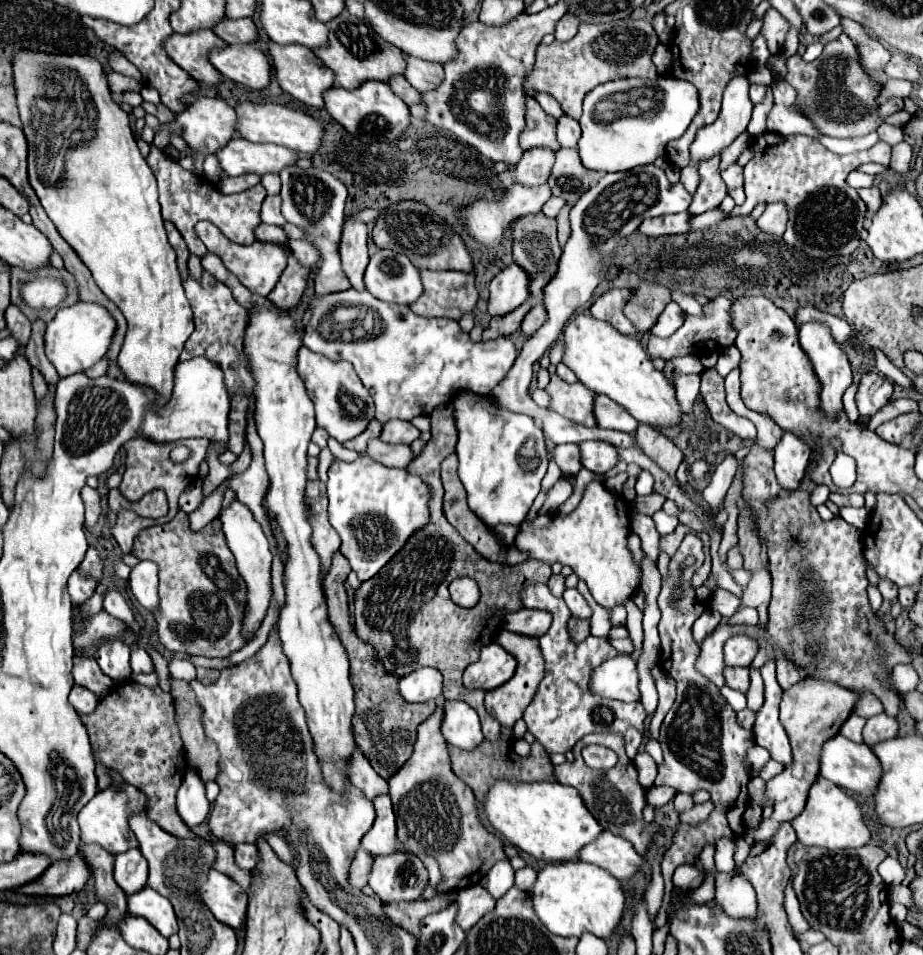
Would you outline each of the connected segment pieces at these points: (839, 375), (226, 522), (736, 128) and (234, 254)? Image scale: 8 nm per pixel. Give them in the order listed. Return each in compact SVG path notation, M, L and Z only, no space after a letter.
M808 321L808 323L800 325L800 345L806 351L806 355L810 357L814 371L822 383L822 393L820 393L822 411L826 415L838 413L842 409L842 395L848 389L848 385L852 383L852 371L850 371L850 361L848 361L846 353L836 345L828 325L820 323L820 321Z
M232 501L228 507L224 507L218 515L218 519L224 525L224 535L226 535L226 543L228 549L232 551L234 559L236 559L236 567L240 571L240 577L246 583L248 589L248 603L246 603L246 611L244 611L244 619L242 619L242 635L248 639L248 635L252 637L254 631L260 627L260 623L266 617L266 611L270 607L270 597L272 597L272 583L270 583L270 565L272 565L272 553L270 553L270 543L262 531L262 525L254 519L252 511L240 503L240 501Z
M738 75L738 77L732 77L724 89L724 97L722 97L722 111L718 115L718 119L714 121L714 125L708 125L708 127L702 127L698 133L696 133L696 139L694 143L690 145L690 165L684 167L680 171L680 183L684 185L684 189L694 195L696 189L698 189L698 165L714 155L720 155L740 133L746 131L748 123L750 123L750 115L752 115L752 101L748 97L748 79L746 75Z
M198 221L194 227L196 235L200 237L200 241L206 245L206 249L214 255L218 255L222 259L222 263L226 265L226 269L230 273L234 273L238 277L238 281L252 293L258 293L262 297L266 297L274 285L280 279L280 273L286 267L286 257L288 257L288 247L284 245L276 245L276 243L262 243L256 241L252 245L238 245L234 241L230 241L214 223L208 221Z

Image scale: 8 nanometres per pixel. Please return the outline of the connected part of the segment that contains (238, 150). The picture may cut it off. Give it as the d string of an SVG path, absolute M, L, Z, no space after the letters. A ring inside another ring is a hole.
M242 137L232 139L216 157L226 175L280 173L284 167L292 167L298 161L298 153L288 147L252 143Z

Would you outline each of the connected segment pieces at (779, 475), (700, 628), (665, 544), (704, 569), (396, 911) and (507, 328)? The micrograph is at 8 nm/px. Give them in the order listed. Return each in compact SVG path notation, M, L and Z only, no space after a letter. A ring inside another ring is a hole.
M784 433L784 437L774 449L774 473L778 483L788 491L796 491L800 487L808 463L810 447L796 435Z
M706 611L706 613L702 613L702 615L694 621L694 625L692 625L694 641L696 641L698 645L702 645L702 641L718 627L720 621L722 621L722 615L716 613L716 611Z
M678 525L674 533L670 533L670 535L662 535L660 549L662 549L662 551L666 551L668 555L674 555L674 553L676 553L676 549L678 549L678 545L682 543L684 535L686 535L686 533L690 533L690 531L692 531L692 529L690 529L690 527L686 527L686 525Z
M710 536L709 541L703 541L704 545L707 546L707 548L704 548L705 552L705 560L702 564L702 567L694 573L694 579L692 579L692 585L696 585L696 587L700 587L700 585L703 585L704 581L708 579L708 575L711 574L711 555L710 555Z
M420 899L420 903L396 903L396 905L384 905L388 917L392 921L396 921L396 925L404 927L406 931L412 931L412 935L418 935L418 923L430 915L436 913L440 909L448 907L448 903L444 903L444 899Z
M524 303L516 311L504 315L502 319L490 319L490 325L488 325L488 329L484 329L484 335L482 335L484 341L498 339L498 337L508 337L508 335L516 333L528 311L530 311L530 303Z

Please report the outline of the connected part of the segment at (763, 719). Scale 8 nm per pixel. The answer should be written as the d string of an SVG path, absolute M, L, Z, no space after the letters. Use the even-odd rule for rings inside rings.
M774 661L766 663L762 669L762 679L766 685L766 701L762 705L762 709L756 713L756 723L754 723L754 739L758 745L766 747L772 755L774 761L782 763L782 765L790 765L792 763L792 747L790 747L790 739L784 731L784 727L778 721L778 705L782 701L782 689L776 681L776 665Z

